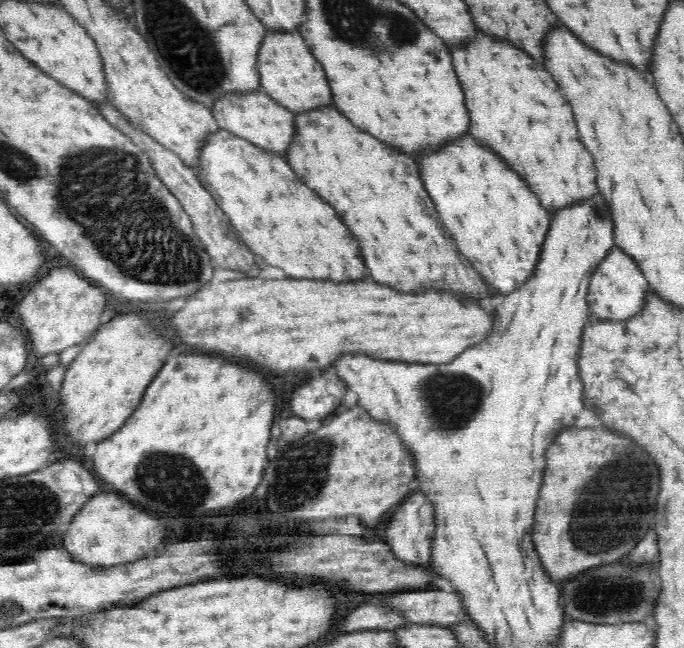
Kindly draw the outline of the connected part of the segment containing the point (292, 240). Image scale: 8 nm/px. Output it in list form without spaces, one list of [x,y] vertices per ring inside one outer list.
[[[221,129],[204,146],[202,166],[203,172],[197,175],[200,182],[213,194],[220,208],[232,220],[234,228],[240,230],[250,250],[262,256],[262,260],[268,266],[280,268],[286,274],[286,278],[296,281],[328,280],[334,284],[350,284],[364,282],[370,276],[360,246],[352,238],[348,226],[338,218],[332,206],[322,202],[308,186],[300,182],[287,159]]]

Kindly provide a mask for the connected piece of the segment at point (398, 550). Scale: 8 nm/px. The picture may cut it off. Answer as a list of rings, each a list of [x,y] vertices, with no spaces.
[[[420,494],[408,498],[392,516],[384,542],[397,561],[426,569],[430,566],[433,510]]]

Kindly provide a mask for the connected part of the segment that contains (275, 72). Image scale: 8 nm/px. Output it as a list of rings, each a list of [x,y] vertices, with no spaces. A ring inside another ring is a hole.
[[[267,34],[260,52],[260,76],[265,93],[280,106],[295,115],[304,112],[318,112],[322,108],[334,106],[334,94],[328,84],[324,66],[312,56],[300,34]]]

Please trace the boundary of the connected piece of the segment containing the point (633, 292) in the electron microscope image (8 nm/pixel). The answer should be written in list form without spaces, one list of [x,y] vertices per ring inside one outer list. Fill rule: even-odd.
[[[615,246],[610,249],[608,256],[596,268],[592,275],[588,290],[588,304],[592,318],[600,322],[628,322],[632,318],[638,318],[646,304],[648,304],[648,282],[638,270],[638,266],[628,258],[626,254]]]

